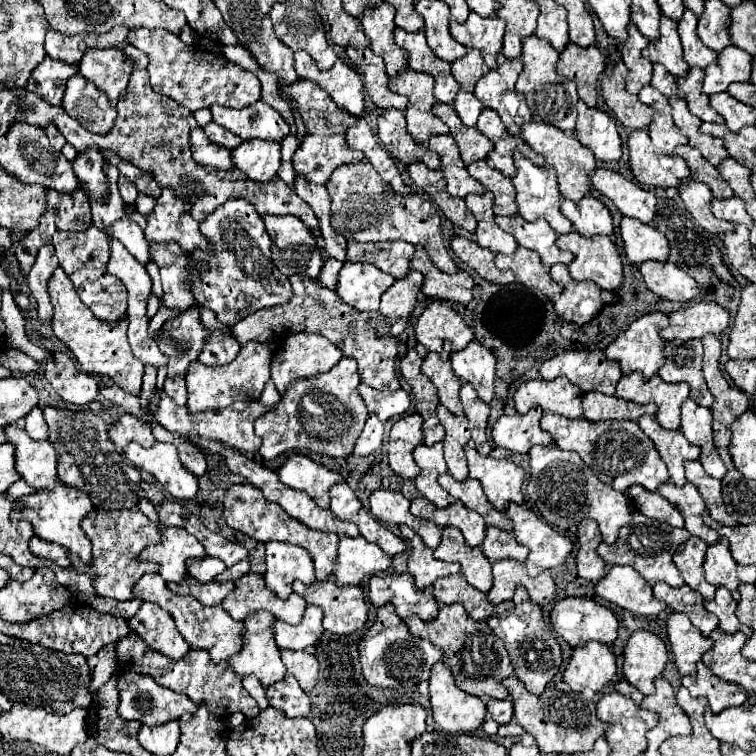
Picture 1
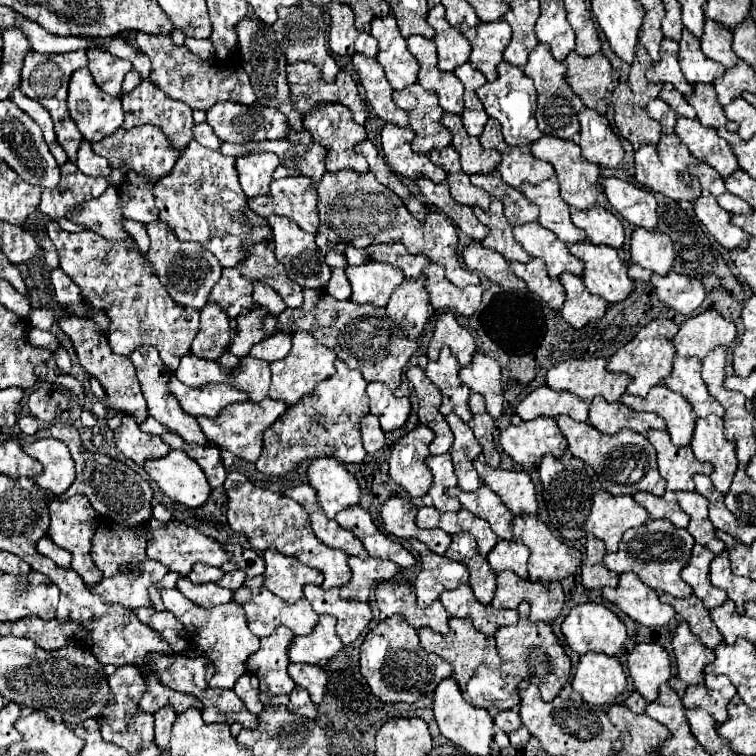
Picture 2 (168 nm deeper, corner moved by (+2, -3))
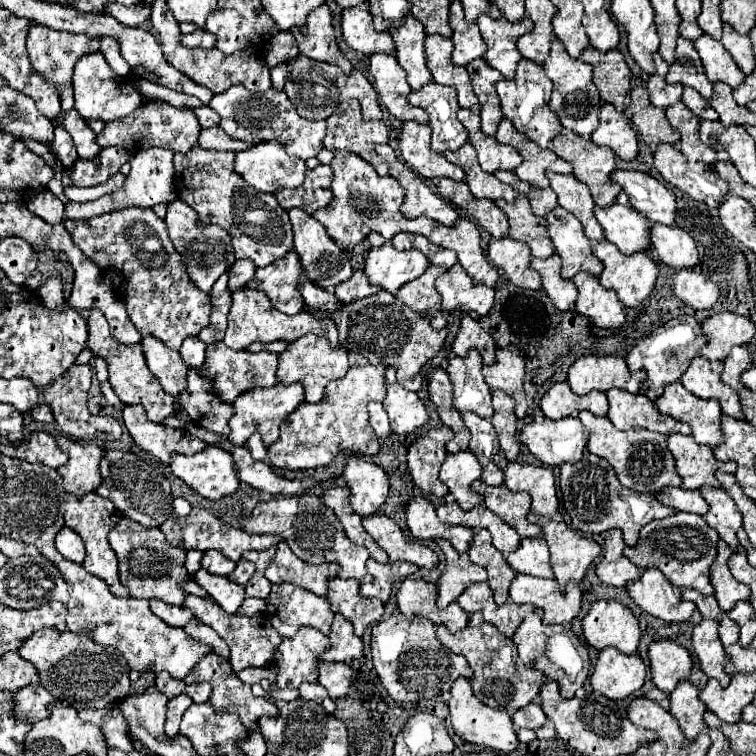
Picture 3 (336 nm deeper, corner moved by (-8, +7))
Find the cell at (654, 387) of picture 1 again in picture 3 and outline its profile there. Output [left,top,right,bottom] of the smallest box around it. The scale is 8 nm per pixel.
[653,382,723,448]

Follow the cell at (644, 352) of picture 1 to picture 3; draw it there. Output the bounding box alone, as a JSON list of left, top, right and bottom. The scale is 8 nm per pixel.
[627,316,707,398]

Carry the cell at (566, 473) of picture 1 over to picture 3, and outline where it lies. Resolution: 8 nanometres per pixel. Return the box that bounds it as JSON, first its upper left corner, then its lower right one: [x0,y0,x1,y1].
[561,452,675,546]

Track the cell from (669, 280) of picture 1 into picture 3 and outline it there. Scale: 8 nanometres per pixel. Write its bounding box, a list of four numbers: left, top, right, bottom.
[671,268,719,310]

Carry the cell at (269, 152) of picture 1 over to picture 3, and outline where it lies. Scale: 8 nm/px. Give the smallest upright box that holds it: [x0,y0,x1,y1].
[235,142,307,194]

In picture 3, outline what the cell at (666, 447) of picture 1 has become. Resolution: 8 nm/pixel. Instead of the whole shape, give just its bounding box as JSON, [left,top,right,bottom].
[667,434,737,490]

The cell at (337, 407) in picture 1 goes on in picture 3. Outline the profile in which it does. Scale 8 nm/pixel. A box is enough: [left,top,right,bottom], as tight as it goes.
[269,352,385,470]

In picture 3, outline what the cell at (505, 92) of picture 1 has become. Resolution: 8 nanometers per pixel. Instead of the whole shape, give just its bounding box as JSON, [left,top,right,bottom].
[495,58,563,148]

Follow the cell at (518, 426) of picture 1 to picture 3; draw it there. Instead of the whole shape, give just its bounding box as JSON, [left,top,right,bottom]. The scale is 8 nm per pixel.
[521,416,589,466]

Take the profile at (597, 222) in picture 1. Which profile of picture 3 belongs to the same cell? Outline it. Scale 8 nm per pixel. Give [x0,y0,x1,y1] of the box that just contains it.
[593,204,649,254]

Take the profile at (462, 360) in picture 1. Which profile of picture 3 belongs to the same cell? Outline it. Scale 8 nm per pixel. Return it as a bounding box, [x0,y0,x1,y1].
[483,350,527,418]

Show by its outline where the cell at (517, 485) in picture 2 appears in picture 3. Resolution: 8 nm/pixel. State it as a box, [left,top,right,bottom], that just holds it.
[503,462,557,518]

